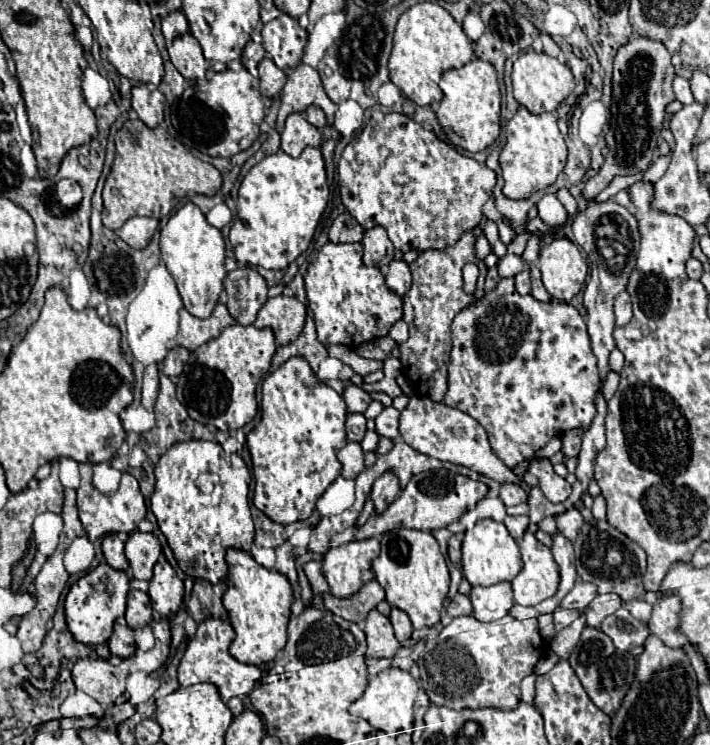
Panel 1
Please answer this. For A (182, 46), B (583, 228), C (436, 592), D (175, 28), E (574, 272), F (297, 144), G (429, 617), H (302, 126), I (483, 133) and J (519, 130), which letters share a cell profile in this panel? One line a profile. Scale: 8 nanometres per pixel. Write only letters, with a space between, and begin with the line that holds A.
A
B
C G
D
E
F H
I
J

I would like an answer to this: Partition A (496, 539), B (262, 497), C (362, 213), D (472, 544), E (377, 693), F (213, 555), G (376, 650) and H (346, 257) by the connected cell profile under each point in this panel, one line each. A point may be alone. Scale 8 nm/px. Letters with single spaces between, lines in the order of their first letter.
A D
B
C
E
F
G
H

